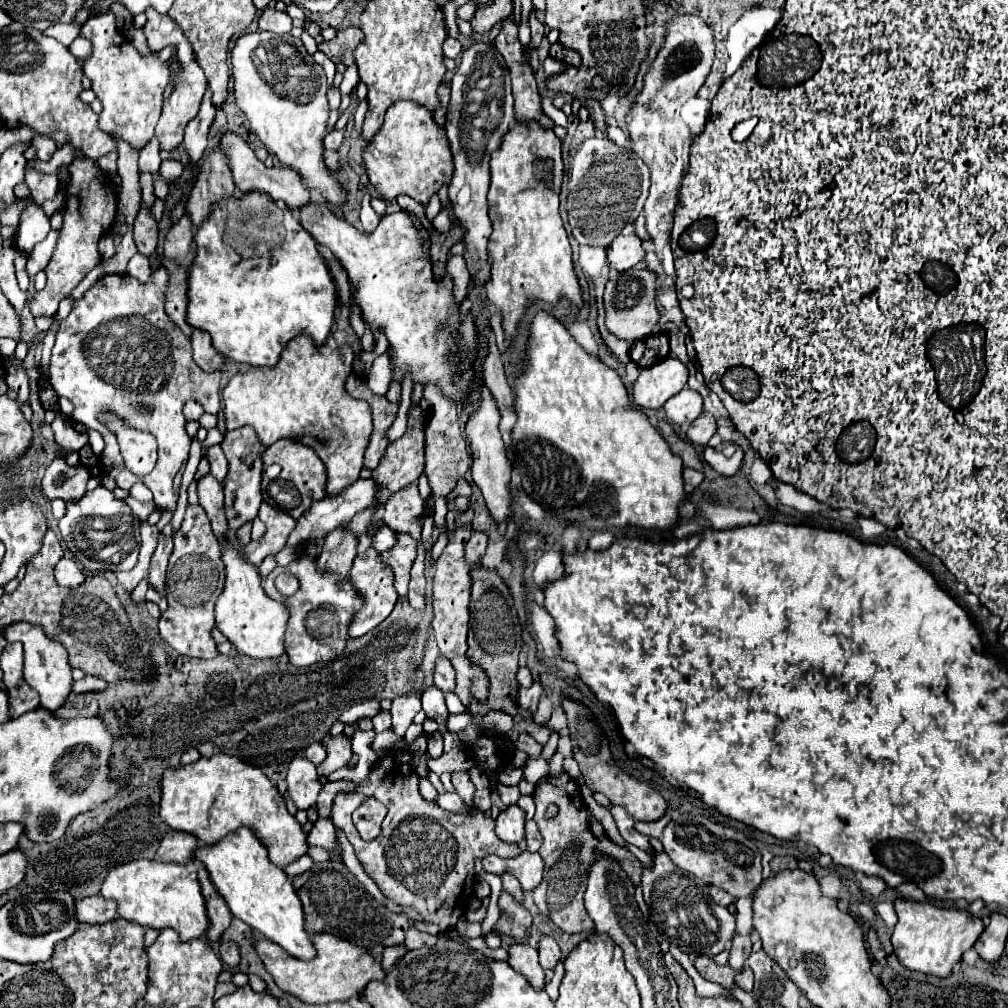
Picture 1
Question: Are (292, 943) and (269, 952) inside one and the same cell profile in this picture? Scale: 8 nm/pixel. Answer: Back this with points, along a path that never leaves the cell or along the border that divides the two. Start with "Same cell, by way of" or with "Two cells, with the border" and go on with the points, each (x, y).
Two cells, with the border (258, 936), (276, 943), (289, 955), (306, 962), (313, 961), (317, 956), (312, 936)

